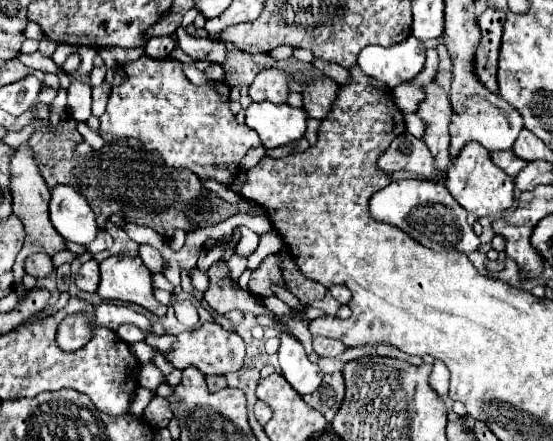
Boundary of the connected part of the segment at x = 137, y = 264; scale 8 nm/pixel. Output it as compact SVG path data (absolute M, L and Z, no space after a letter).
M108 257L108 259L104 259L100 263L100 285L98 285L96 293L102 299L120 299L120 301L130 301L130 303L142 305L156 317L166 315L166 305L158 303L152 295L152 275L144 267L142 259L138 259L138 257Z

